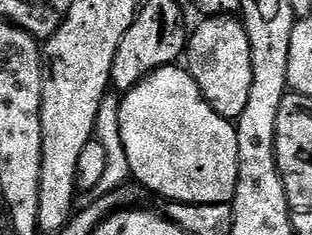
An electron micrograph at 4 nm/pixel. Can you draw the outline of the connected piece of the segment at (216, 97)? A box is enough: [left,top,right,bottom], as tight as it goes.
[188,16,254,120]

